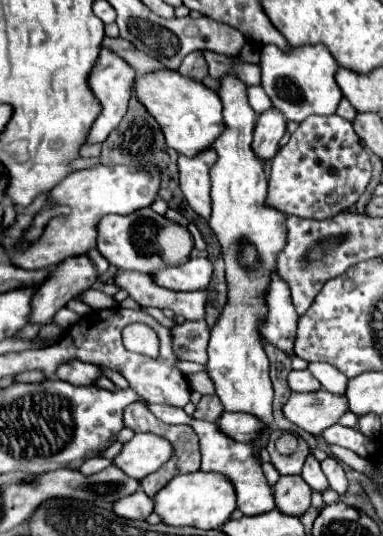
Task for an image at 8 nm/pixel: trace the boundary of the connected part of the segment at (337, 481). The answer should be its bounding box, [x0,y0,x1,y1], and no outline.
[321,456,347,494]

